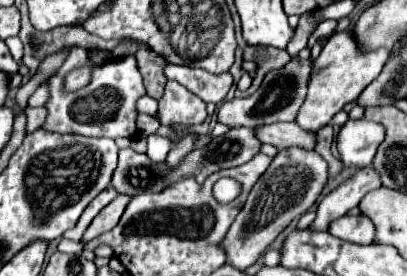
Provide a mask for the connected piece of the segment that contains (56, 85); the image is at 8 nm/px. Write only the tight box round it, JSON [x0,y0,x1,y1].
[43,47,145,137]

